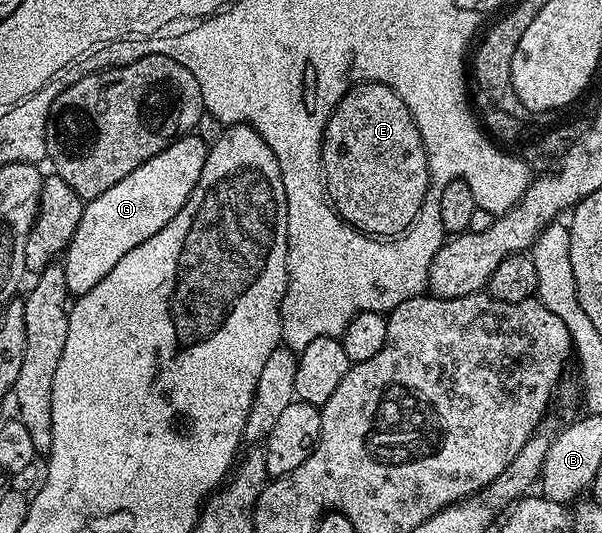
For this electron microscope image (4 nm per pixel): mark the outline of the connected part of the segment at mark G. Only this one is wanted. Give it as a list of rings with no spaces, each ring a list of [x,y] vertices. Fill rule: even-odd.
[[[197,135],[177,137],[160,155],[152,155],[148,163],[140,163],[132,175],[124,175],[116,187],[108,187],[104,195],[85,202],[80,219],[80,227],[76,227],[76,235],[72,235],[70,246],[64,254],[64,268],[68,291],[75,298],[83,297],[132,247],[140,247],[144,239],[152,239],[156,231],[168,227],[172,219],[188,203],[188,195],[196,187],[200,179],[200,171],[204,171],[208,145]]]

